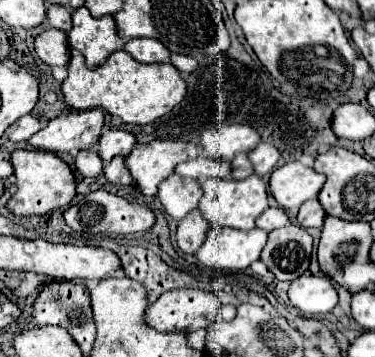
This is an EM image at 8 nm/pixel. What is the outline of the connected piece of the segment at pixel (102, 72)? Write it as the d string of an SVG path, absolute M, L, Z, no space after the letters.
M125 50L113 52L105 64L95 70L85 68L85 60L81 52L71 52L69 60L69 76L63 82L65 104L75 110L91 110L103 108L111 116L121 116L123 124L149 124L159 116L171 112L185 96L187 86L179 76L177 68L169 62L161 64L141 64L133 60Z

